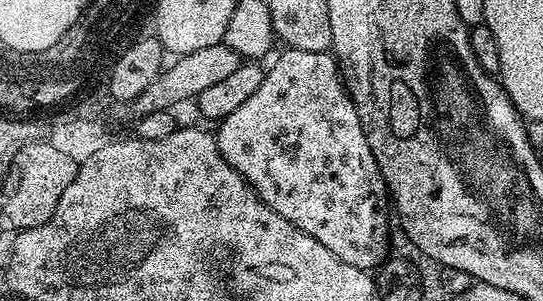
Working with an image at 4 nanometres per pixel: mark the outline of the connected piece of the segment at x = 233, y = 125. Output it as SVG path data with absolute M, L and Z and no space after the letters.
M289 47L281 50L281 52L280 60L272 68L269 66L265 70L264 80L262 85L258 87L257 92L245 101L239 109L234 109L234 113L230 113L230 117L219 120L217 127L220 128L215 128L214 131L218 149L224 160L254 188L263 203L270 205L270 209L274 209L274 213L278 213L278 217L286 217L286 221L290 221L290 225L302 229L302 233L310 233L310 237L314 237L314 241L326 245L326 249L330 249L330 253L334 253L342 261L346 261L346 265L354 265L358 269L371 272L373 269L379 268L390 255L390 252L388 252L390 196L386 181L378 169L378 161L374 161L374 153L370 153L370 145L366 141L362 121L358 121L358 109L352 98L348 96L348 91L344 88L344 77L340 74L339 62L335 54L328 51L310 53L306 49Z

